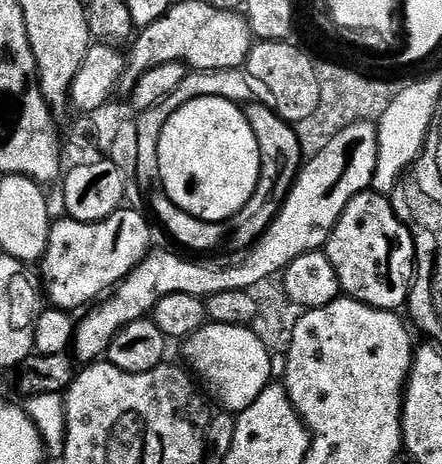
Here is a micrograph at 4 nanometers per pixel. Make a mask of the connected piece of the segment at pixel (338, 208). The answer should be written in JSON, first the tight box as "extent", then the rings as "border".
{"extent":[72,120,378,364],"border":[[[363,120],[354,122],[348,128],[338,130],[335,138],[315,156],[307,161],[302,169],[298,171],[294,179],[290,193],[278,210],[278,214],[270,222],[270,226],[250,246],[247,258],[238,262],[235,266],[213,266],[210,262],[192,262],[172,252],[155,249],[142,259],[132,273],[123,279],[117,288],[109,295],[100,306],[95,305],[86,318],[77,323],[72,336],[72,348],[77,361],[82,364],[90,364],[101,359],[106,353],[109,345],[113,342],[117,333],[134,321],[145,319],[154,309],[157,302],[164,299],[166,295],[174,293],[188,294],[192,297],[205,300],[211,298],[216,292],[240,292],[241,290],[253,291],[254,286],[266,282],[269,278],[277,279],[286,269],[291,266],[300,256],[313,254],[321,251],[329,240],[335,224],[340,220],[346,205],[357,194],[369,191],[374,184],[374,173],[378,163],[378,128],[373,121]]]}

